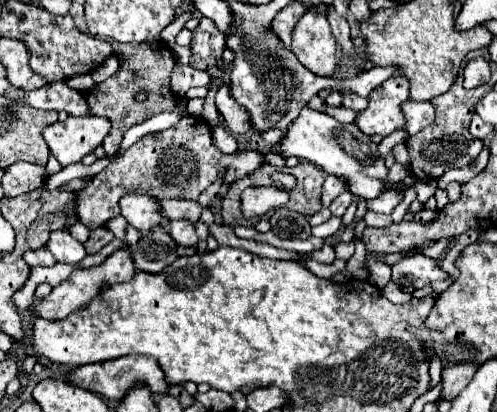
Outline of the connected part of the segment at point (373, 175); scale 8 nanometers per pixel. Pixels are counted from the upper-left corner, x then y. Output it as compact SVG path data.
M307 106L301 110L299 118L291 122L289 132L275 148L285 158L297 156L301 160L319 166L327 174L343 178L347 182L347 190L353 196L373 200L385 190L403 192L401 184L391 184L391 186L387 184L389 168L385 166L385 158L379 154L377 144L369 136L365 136L359 128L355 128L355 124L341 124L323 112L309 110Z

